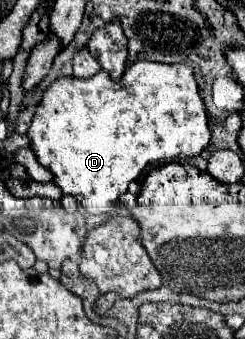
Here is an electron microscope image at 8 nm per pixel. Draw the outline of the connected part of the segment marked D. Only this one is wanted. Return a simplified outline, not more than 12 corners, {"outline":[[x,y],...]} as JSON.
{"outline":[[192,67],[56,79],[28,139],[62,193],[114,211],[148,163],[200,155]]}

